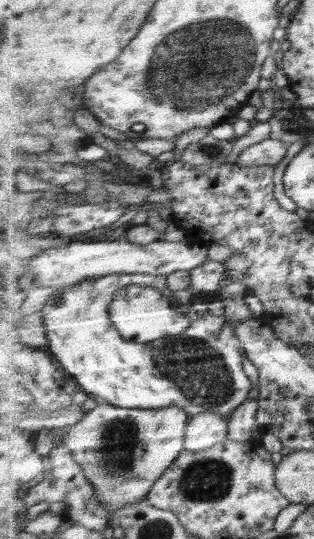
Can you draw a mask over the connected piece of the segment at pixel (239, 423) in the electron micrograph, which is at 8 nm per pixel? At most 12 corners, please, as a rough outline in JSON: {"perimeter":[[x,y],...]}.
{"perimeter":[[248,399],[229,418],[228,439],[256,438],[259,399]]}

